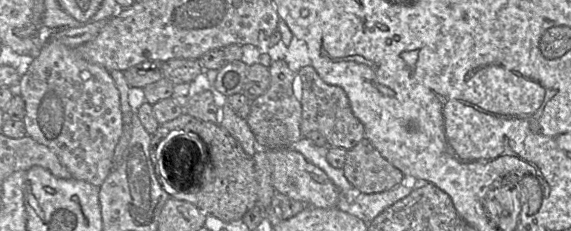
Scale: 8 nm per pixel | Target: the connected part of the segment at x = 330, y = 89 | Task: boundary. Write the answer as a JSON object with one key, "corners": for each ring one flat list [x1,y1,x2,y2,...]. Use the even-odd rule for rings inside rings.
{"corners":[[311,65,296,73,294,94,302,106,302,137,306,137,311,131,319,131,325,136,328,146,346,150,350,150,365,138,364,126,353,114,345,91,339,86,324,82]]}

